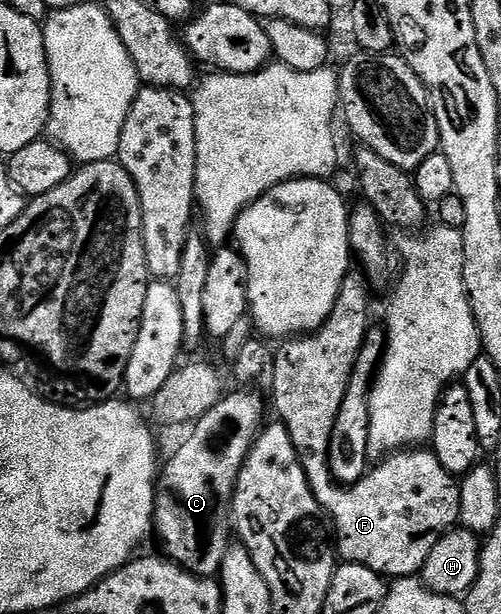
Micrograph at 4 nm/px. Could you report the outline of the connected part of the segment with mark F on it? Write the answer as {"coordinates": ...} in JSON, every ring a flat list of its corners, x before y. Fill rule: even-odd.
{"coordinates":[[348,273,337,296,337,304,325,325,317,327,309,334,284,341,280,345,283,347,275,350,273,384,269,388,269,394,275,401,275,410,279,413,278,421,289,432,293,448,297,448,301,468,309,480,309,488,333,523,333,530,337,535,338,557,343,562,356,562,394,580,418,575,425,560,429,560,429,552,437,548,437,540,441,540,450,530,460,525,461,492,456,475,445,472,445,468,441,468,441,460,437,460,437,456,427,448,404,448,386,455,376,470,375,467,368,469,366,478,352,486,340,486,331,474,329,442,333,436,337,412,341,412,341,400,345,396,349,376,355,367,355,357,372,321,370,292,372,293,369,283,362,273]]}

